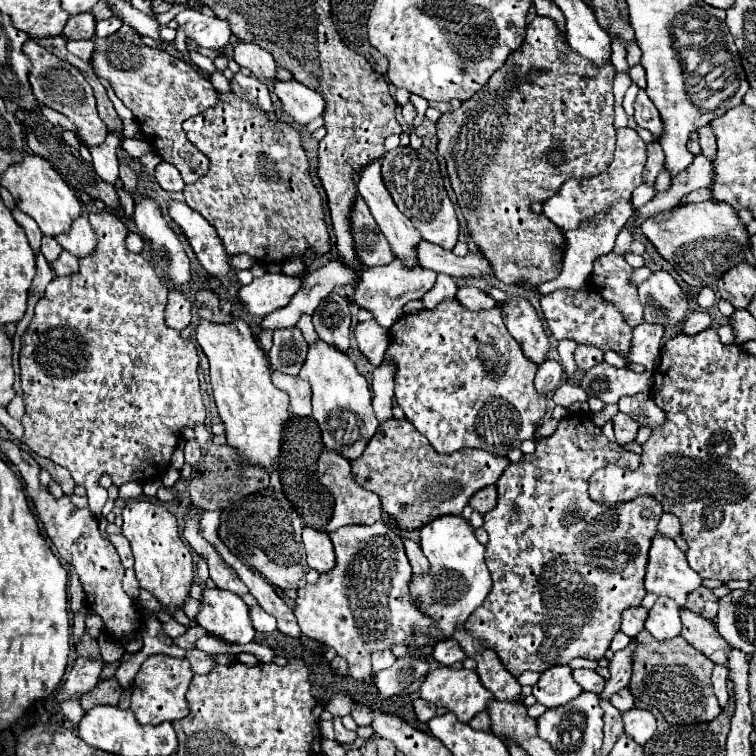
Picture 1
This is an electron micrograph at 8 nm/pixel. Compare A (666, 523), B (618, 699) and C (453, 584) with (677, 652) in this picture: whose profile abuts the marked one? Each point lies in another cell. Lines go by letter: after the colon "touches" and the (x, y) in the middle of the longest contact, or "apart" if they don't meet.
A: apart
B: touches (630, 691)
C: apart

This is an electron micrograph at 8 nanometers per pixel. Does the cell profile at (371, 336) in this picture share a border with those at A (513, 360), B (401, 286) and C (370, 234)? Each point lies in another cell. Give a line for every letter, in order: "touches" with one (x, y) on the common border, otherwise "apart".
A: touches (388, 343)
B: touches (380, 325)
C: apart

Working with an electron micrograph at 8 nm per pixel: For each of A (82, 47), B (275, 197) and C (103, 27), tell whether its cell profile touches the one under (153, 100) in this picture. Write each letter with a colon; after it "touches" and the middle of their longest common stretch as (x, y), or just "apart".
A: touches (93, 50)
B: touches (193, 143)
C: touches (111, 34)

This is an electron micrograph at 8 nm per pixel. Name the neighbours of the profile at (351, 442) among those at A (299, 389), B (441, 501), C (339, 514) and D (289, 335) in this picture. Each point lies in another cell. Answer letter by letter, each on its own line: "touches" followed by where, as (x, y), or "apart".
A: touches (310, 390)
B: touches (367, 443)
C: touches (338, 452)
D: touches (304, 360)

